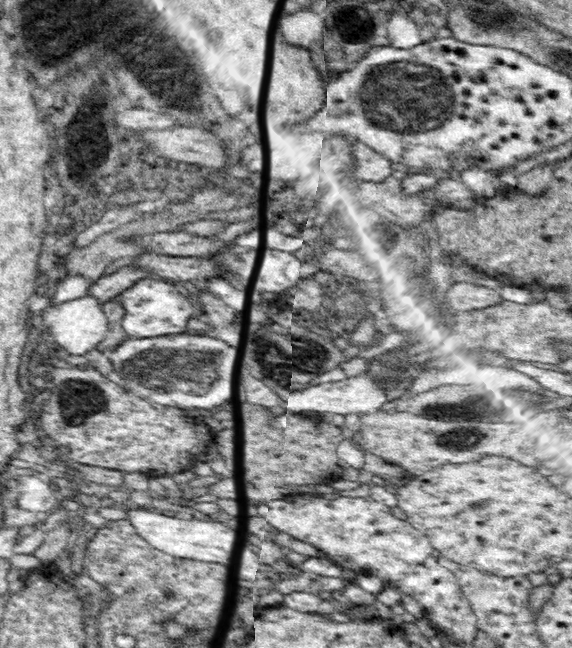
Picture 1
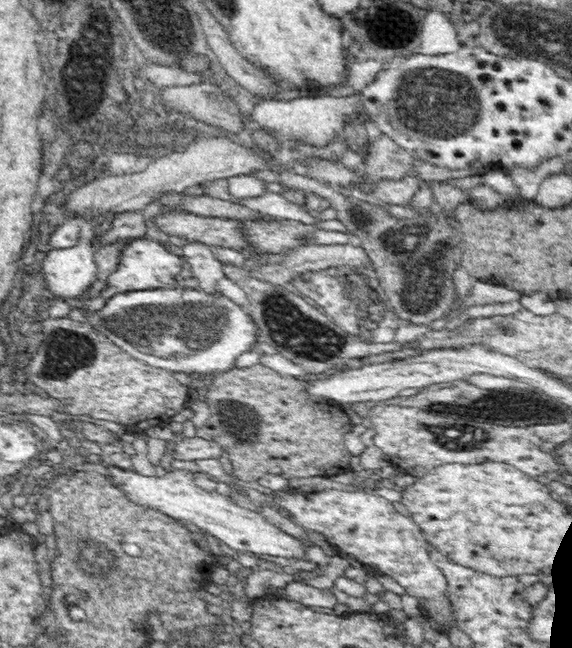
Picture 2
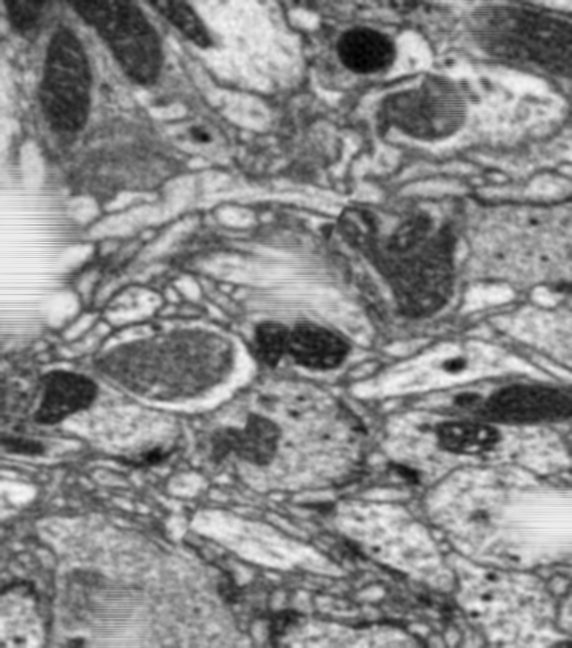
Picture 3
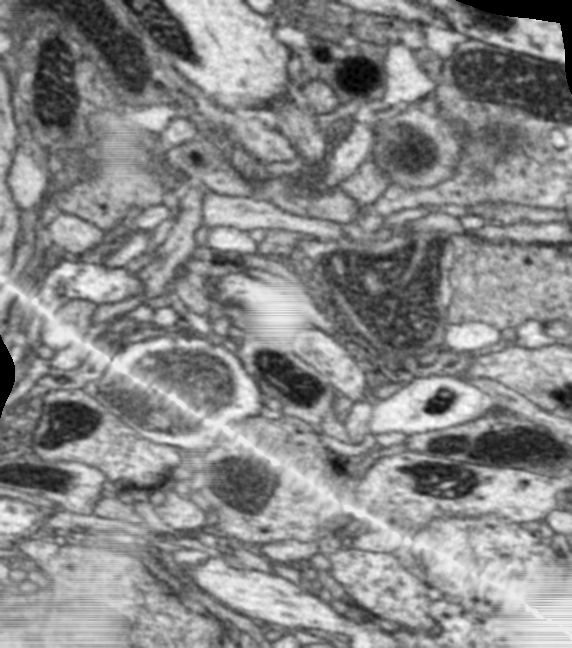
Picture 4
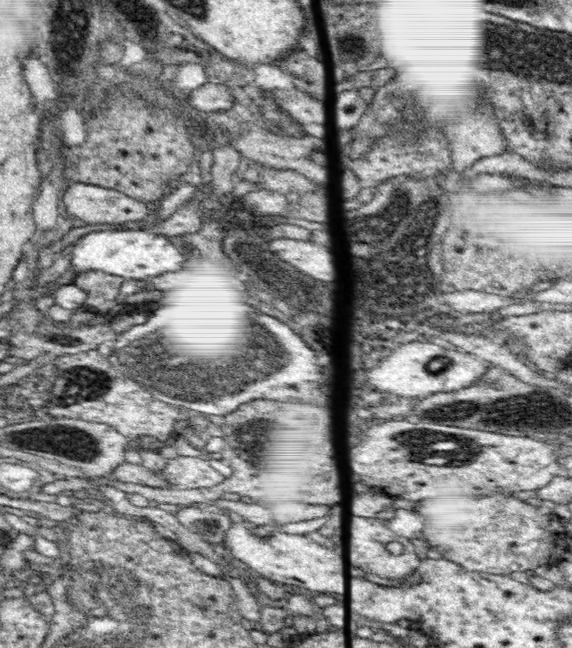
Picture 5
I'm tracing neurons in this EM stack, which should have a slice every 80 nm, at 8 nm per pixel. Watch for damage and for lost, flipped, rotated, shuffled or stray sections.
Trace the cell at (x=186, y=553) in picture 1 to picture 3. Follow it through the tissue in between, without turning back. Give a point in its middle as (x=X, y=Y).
(x=255, y=542)

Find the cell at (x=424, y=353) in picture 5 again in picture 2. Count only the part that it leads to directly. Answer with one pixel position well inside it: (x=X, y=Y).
(x=377, y=383)

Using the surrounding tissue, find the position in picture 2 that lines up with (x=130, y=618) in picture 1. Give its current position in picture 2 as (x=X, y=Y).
(x=93, y=571)

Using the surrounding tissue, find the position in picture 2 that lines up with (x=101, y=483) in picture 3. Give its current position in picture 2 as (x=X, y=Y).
(x=100, y=443)

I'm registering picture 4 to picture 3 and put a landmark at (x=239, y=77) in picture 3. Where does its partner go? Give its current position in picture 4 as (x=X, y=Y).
(x=233, y=100)

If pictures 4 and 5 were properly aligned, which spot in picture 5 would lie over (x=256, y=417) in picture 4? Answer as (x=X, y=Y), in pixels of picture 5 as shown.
(x=297, y=382)

